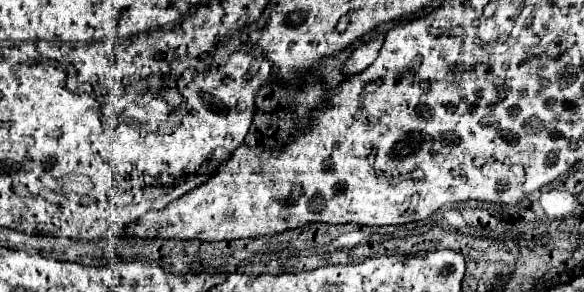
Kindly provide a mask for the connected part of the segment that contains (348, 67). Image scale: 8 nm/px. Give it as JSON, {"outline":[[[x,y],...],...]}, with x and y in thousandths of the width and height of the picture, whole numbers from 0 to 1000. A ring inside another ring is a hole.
{"outline":[[[644,113],[627,147],[613,154],[603,175],[603,188],[596,195],[596,209],[589,223],[582,223],[582,250],[586,257],[610,257],[610,250],[620,250],[627,229],[634,229],[634,216],[647,195],[654,140],[658,140],[658,120]]]}

